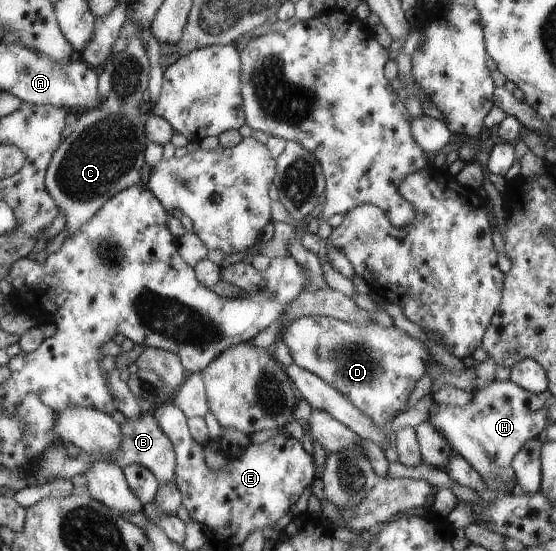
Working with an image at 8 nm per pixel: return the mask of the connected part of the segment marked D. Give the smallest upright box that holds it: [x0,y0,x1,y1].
[280,315,432,427]

